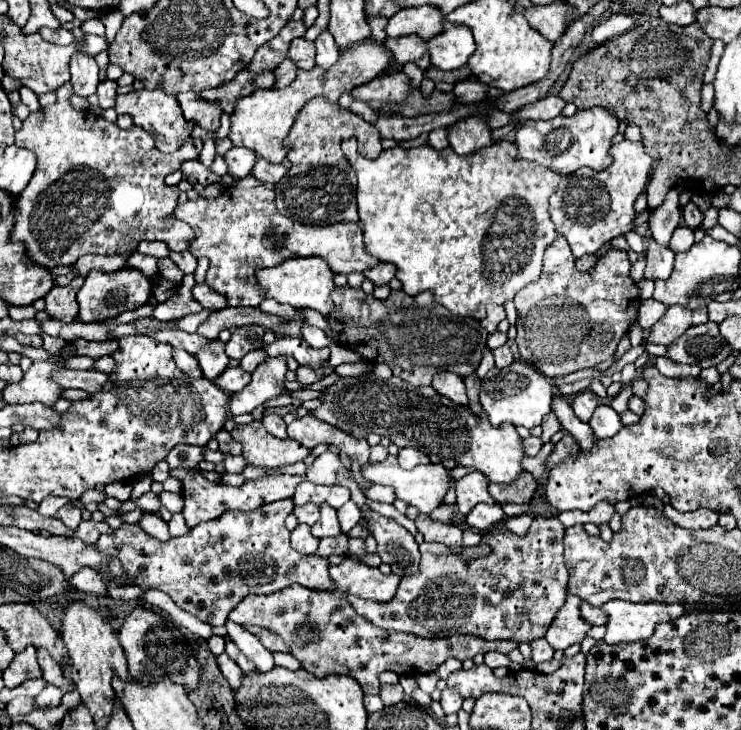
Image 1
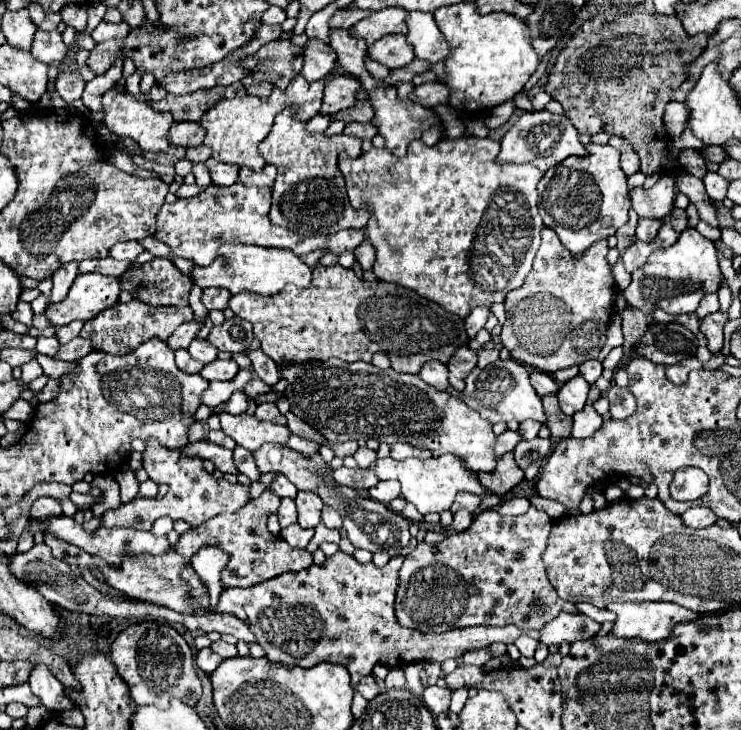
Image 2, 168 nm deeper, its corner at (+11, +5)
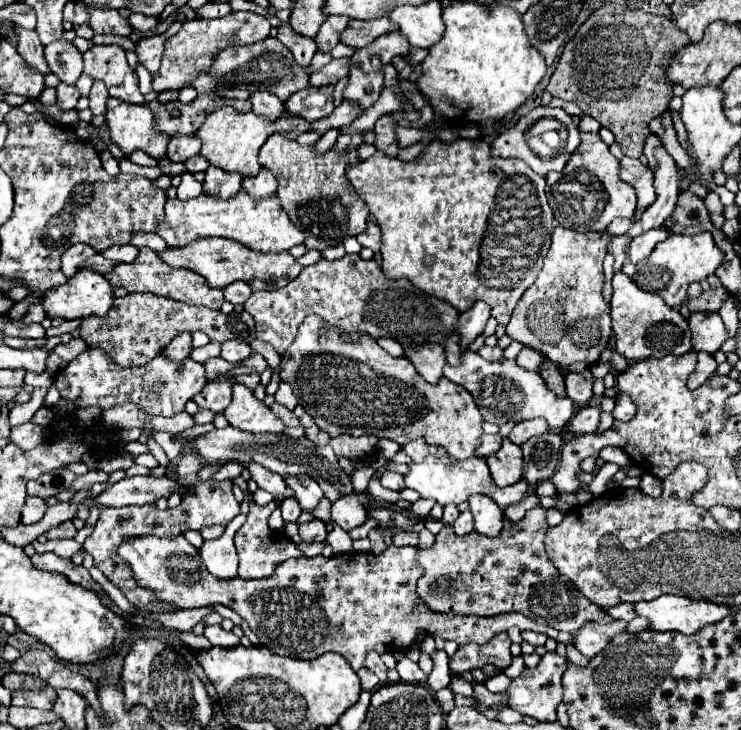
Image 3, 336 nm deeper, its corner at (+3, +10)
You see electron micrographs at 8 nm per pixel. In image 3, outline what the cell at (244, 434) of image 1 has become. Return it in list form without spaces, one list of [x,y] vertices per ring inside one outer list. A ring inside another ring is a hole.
[[[236,383],[232,387],[232,403],[228,405],[228,409],[222,411],[222,415],[236,429],[244,429],[252,433],[284,431],[284,423],[272,413],[272,409],[266,407],[262,401],[258,401],[252,395],[252,391],[242,383]]]

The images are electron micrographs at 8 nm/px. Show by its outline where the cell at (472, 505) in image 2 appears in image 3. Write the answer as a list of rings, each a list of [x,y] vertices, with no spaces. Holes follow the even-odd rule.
[[[472,495],[468,503],[474,515],[474,529],[488,537],[496,537],[496,533],[500,533],[502,529],[502,519],[504,519],[500,507],[486,495]]]

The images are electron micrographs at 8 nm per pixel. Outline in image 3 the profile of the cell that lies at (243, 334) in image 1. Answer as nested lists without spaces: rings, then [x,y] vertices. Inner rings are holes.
[[[128,293],[116,297],[104,317],[86,317],[80,323],[80,337],[92,349],[102,349],[120,367],[142,367],[152,361],[178,333],[204,331],[210,341],[224,343],[230,339],[252,343],[256,339],[252,315],[236,309],[230,315],[203,306],[184,305],[152,293]]]

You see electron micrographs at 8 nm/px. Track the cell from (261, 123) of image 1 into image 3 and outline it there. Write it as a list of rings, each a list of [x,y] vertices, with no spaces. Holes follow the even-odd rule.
[[[222,107],[214,113],[210,113],[202,127],[196,131],[196,137],[202,141],[200,147],[200,155],[204,159],[208,159],[210,165],[220,167],[228,173],[238,173],[242,177],[254,177],[262,167],[258,163],[258,151],[264,145],[264,141],[272,135],[272,133],[304,133],[308,129],[308,121],[294,117],[290,113],[284,113],[282,119],[278,121],[266,121],[264,117],[258,117],[254,113],[238,113],[232,107]]]

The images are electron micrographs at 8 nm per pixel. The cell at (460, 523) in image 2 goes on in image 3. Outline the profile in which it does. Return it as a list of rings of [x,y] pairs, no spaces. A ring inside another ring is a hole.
[[[470,511],[460,513],[460,517],[454,521],[452,527],[454,527],[454,533],[456,533],[456,535],[472,533],[472,531],[474,531],[474,519],[472,519],[472,513],[470,513]]]

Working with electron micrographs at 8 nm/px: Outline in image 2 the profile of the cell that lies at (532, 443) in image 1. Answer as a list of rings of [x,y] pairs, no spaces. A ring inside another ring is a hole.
[[[506,430],[506,432],[500,434],[498,440],[496,440],[496,456],[500,458],[500,456],[512,452],[518,442],[522,442],[520,434],[518,434],[518,432],[512,432],[512,430]]]

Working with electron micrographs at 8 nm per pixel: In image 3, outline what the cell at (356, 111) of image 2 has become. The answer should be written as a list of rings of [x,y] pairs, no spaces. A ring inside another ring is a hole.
[[[342,101],[342,105],[336,107],[332,115],[322,117],[322,119],[318,119],[318,121],[312,121],[310,131],[316,131],[316,133],[322,135],[322,133],[326,133],[328,129],[338,129],[338,127],[342,127],[342,125],[352,123],[360,113],[362,113],[362,107],[352,105],[350,101]]]

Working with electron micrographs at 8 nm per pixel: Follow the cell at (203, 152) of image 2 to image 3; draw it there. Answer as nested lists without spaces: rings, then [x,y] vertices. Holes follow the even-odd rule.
[[[200,155],[188,159],[184,165],[186,165],[186,171],[192,173],[192,175],[194,175],[194,173],[204,173],[204,171],[208,169],[208,161],[206,161],[204,157],[200,157]]]

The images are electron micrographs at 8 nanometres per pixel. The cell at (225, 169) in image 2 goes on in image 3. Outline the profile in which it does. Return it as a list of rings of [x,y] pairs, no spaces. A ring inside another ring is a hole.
[[[208,167],[206,169],[206,179],[204,179],[204,193],[208,193],[210,197],[220,197],[220,199],[228,199],[234,197],[240,191],[240,183],[242,177],[236,173],[226,173],[220,171],[218,167]]]

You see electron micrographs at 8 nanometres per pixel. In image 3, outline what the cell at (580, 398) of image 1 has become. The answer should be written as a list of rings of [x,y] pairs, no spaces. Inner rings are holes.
[[[586,369],[582,373],[566,373],[564,379],[566,379],[566,395],[576,405],[588,403],[588,399],[592,397],[592,383],[594,383],[590,369]]]

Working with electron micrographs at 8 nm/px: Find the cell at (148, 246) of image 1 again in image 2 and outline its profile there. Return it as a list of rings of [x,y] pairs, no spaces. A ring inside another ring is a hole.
[[[130,240],[130,242],[118,242],[116,246],[112,246],[110,250],[110,256],[116,258],[116,260],[128,260],[128,262],[134,262],[138,254],[144,252],[144,246],[140,246],[140,242],[136,240]]]

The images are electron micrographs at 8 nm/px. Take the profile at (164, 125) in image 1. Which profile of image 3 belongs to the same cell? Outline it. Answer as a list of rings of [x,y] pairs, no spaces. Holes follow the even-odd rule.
[[[108,99],[106,125],[110,131],[110,141],[120,147],[120,151],[130,157],[136,149],[148,153],[154,159],[166,155],[168,135],[154,131],[154,117],[146,105],[132,105],[120,99]]]

